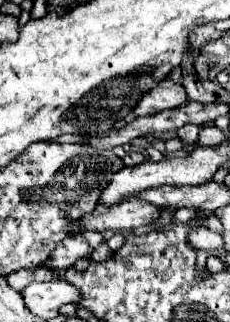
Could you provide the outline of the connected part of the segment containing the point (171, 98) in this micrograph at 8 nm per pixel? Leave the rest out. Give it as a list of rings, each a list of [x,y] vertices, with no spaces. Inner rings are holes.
[[[170,79],[158,83],[158,87],[154,87],[150,93],[146,93],[140,101],[138,107],[134,107],[134,113],[138,117],[146,117],[146,115],[154,115],[166,109],[176,109],[188,103],[188,95],[186,89],[182,85],[172,83]]]

